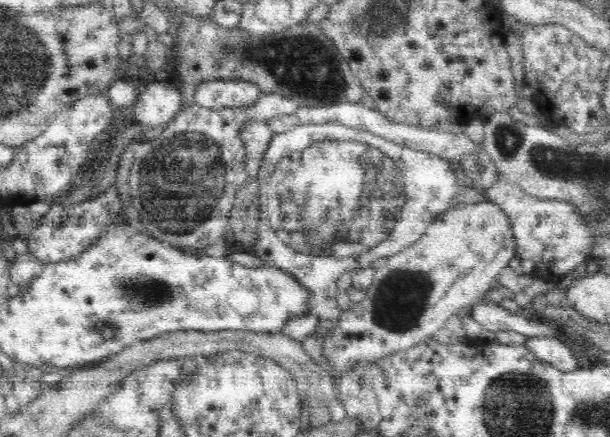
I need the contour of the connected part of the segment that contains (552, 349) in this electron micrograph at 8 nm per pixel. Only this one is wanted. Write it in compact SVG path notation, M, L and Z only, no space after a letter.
M532 337L526 341L529 351L532 351L541 361L555 366L561 371L573 371L579 367L579 359L565 342L553 337Z

